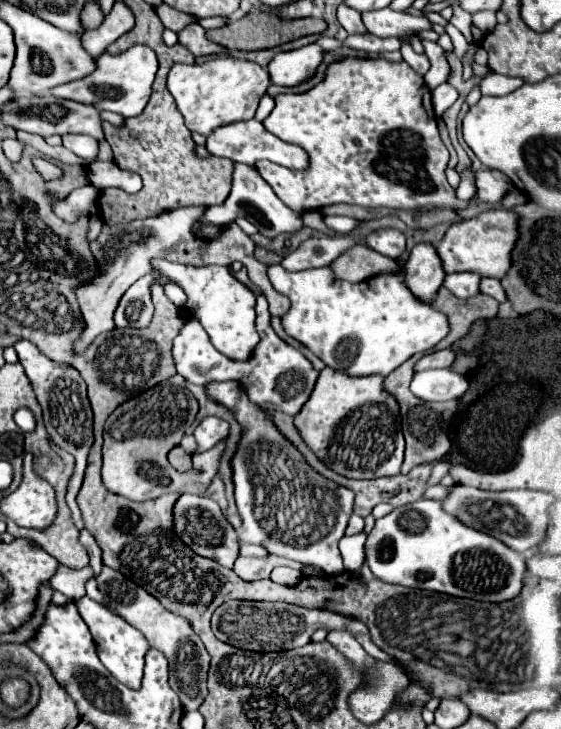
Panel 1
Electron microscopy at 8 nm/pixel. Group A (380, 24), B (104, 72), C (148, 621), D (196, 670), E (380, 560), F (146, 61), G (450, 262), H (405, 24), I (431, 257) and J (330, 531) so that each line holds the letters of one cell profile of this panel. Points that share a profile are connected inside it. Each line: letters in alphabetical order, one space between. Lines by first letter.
A H
B F
C D
E
G
I
J

